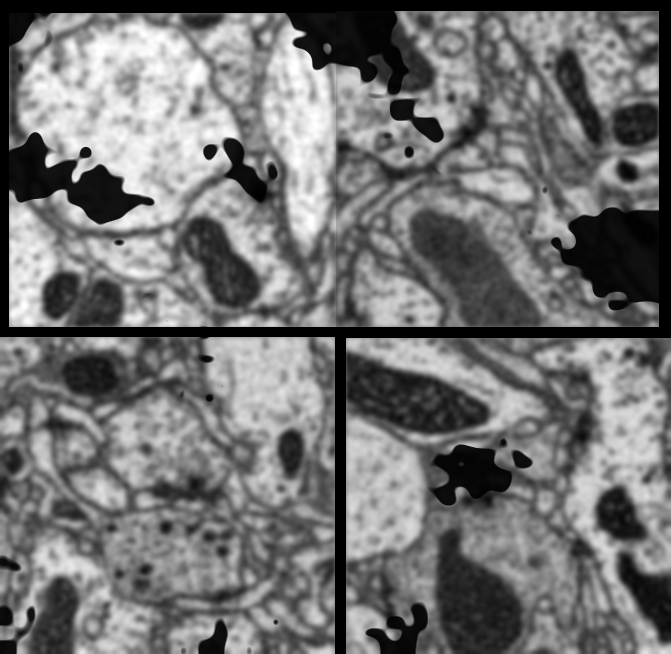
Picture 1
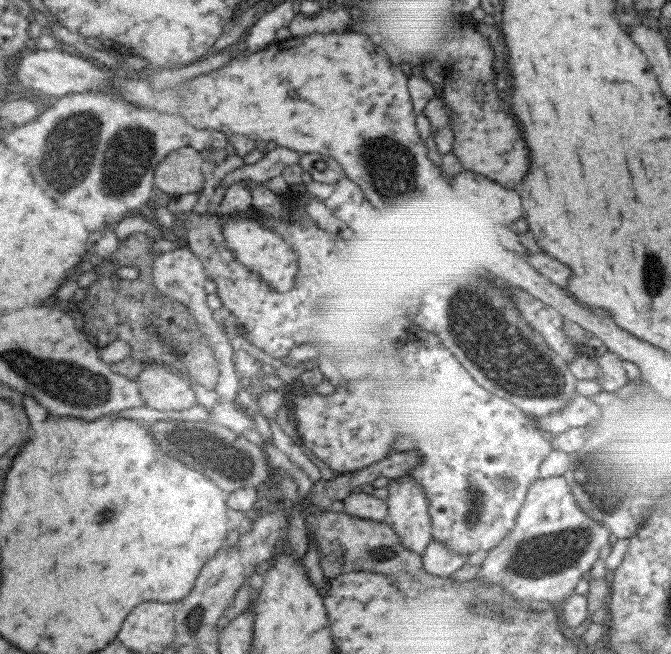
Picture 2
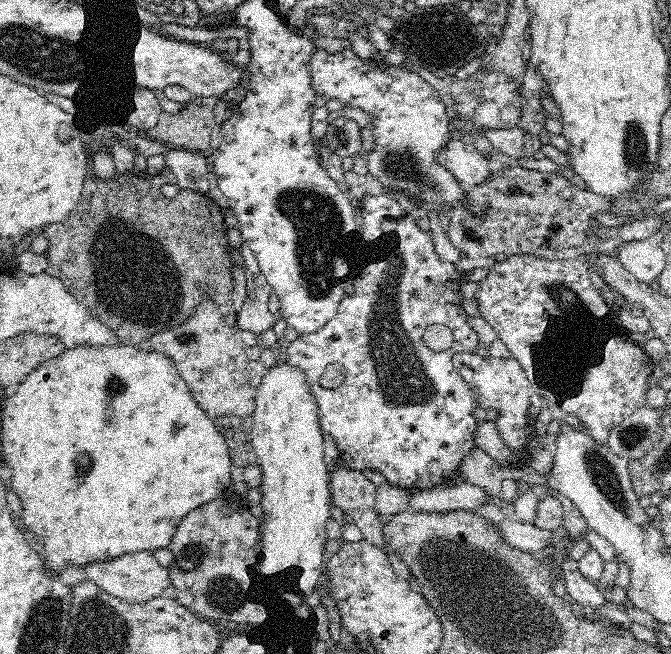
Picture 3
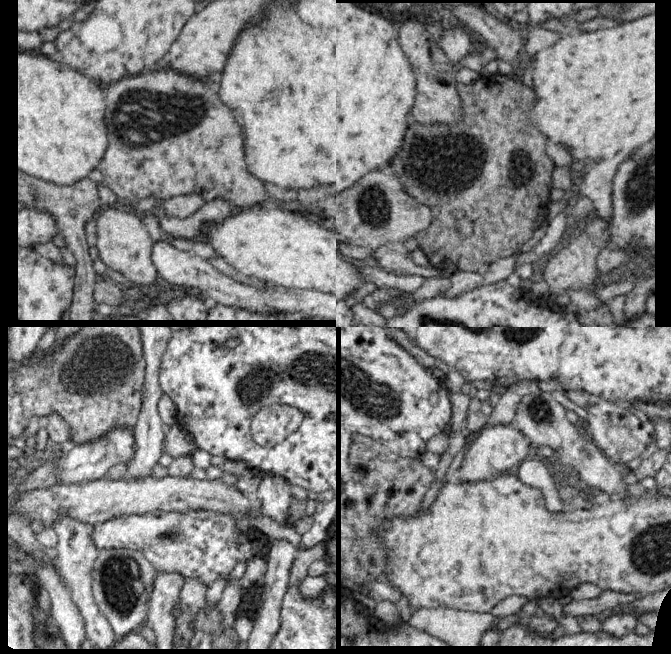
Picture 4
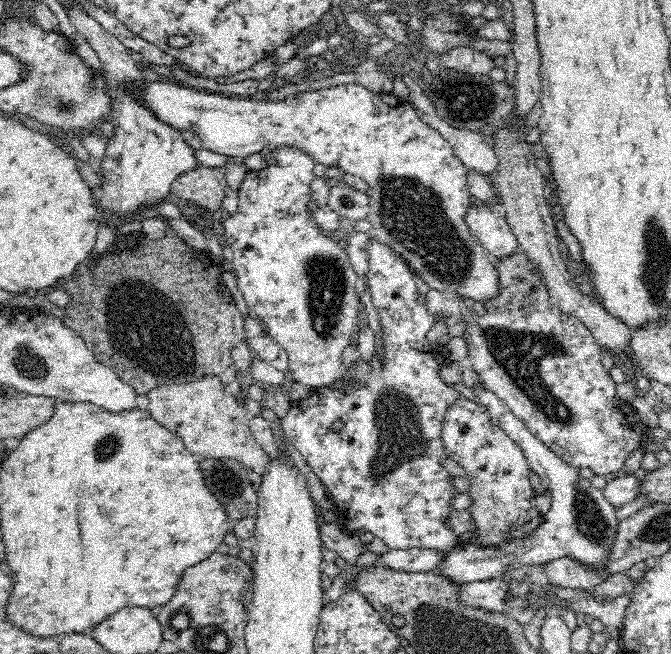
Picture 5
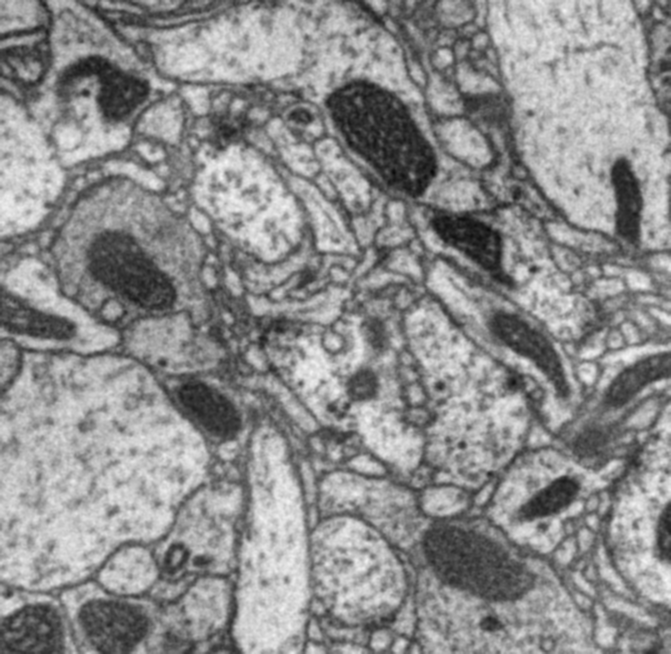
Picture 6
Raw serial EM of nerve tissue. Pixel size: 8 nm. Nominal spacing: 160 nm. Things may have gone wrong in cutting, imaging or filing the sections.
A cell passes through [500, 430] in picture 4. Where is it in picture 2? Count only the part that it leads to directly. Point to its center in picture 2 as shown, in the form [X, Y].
[498, 204]

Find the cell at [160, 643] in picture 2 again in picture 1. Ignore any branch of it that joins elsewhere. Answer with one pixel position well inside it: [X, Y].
[137, 257]

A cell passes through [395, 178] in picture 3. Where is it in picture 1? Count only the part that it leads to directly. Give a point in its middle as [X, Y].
[75, 448]

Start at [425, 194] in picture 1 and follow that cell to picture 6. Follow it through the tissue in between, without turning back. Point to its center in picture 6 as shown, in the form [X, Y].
[483, 609]

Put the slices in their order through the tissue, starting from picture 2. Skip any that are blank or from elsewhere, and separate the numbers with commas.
2, 6, 5, 3, 1, 4

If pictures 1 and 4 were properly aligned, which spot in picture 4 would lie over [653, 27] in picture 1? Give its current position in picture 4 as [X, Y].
[214, 626]

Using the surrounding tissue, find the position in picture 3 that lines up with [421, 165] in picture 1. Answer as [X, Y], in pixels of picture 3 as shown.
[434, 481]

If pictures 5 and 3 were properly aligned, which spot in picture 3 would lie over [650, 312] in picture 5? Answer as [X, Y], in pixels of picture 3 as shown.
[642, 244]

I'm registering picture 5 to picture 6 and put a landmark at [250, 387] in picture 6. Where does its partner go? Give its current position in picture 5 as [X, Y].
[268, 466]

